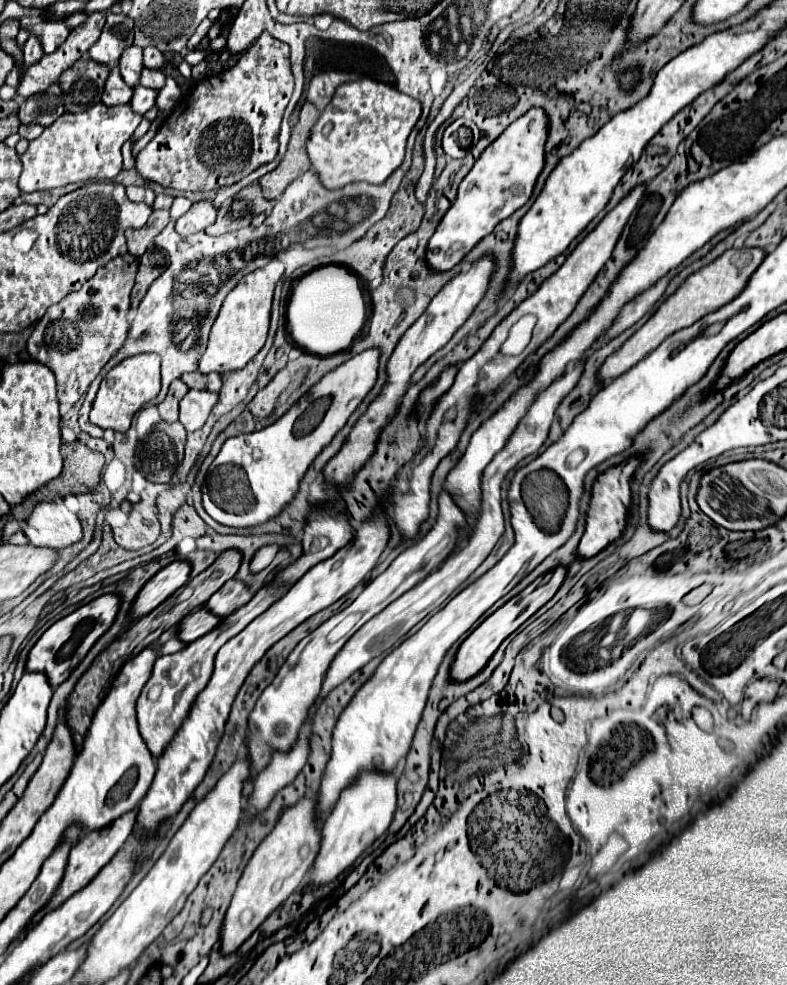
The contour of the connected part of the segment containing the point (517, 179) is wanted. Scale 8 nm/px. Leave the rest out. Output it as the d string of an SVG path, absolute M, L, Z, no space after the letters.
M530 108L524 116L512 122L476 160L468 176L460 182L458 198L442 218L428 244L428 264L436 272L454 268L494 226L522 208L532 196L534 184L546 164L546 132L548 116L544 108Z

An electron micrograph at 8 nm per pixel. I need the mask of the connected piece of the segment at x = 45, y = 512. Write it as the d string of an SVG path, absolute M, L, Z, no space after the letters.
M60 500L42 502L26 520L24 534L34 546L66 548L82 538L82 524Z

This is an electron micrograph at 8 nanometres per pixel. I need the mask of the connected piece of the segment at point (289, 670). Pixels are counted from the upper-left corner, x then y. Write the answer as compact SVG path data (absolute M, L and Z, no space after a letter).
M442 488L440 496L438 496L438 518L436 518L436 524L432 526L432 530L422 540L418 540L416 544L406 548L378 578L374 578L362 590L362 594L348 608L336 612L330 620L326 620L326 624L322 624L318 630L310 632L290 652L288 660L278 670L272 684L262 692L262 696L258 698L258 702L248 718L246 748L248 748L248 760L252 766L252 776L242 786L244 802L246 802L246 796L250 794L250 788L254 788L254 776L258 776L258 772L262 768L266 768L266 764L270 764L270 760L276 752L288 752L294 746L294 742L300 734L300 728L304 726L304 722L308 718L312 704L320 696L322 680L326 678L326 672L330 668L330 660L334 660L334 656L342 650L342 644L346 644L346 640L350 640L350 636L354 632L358 632L358 628L362 628L362 624L366 624L366 620L374 618L378 612L382 612L382 608L392 604L398 596L402 596L404 592L414 588L418 582L422 582L428 576L428 572L434 572L456 548L460 528L468 528L466 514L452 500L452 494Z

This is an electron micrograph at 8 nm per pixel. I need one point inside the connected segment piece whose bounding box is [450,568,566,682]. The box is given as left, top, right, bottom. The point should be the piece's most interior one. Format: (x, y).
(474, 653)

